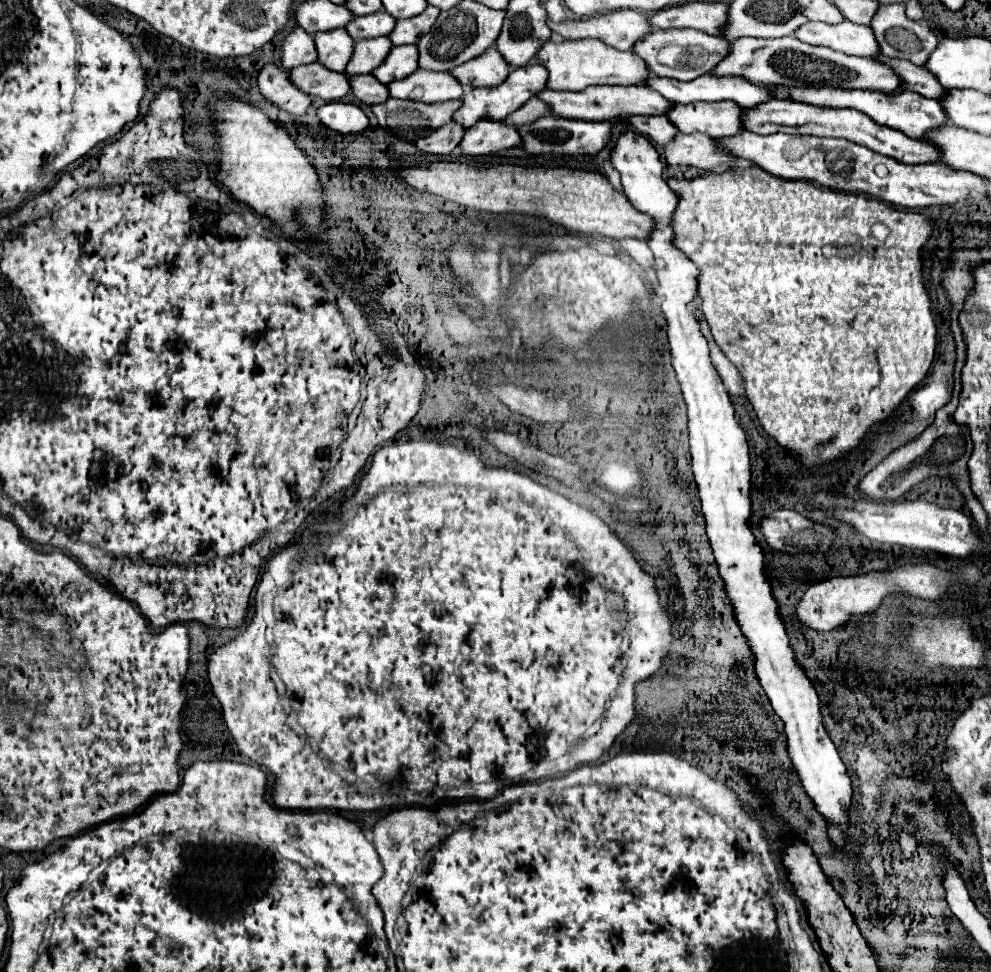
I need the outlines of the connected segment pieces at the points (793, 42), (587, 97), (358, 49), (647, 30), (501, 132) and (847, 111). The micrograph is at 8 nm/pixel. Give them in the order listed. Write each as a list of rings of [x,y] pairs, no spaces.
[[[745,36],[731,44],[731,56],[721,60],[715,74],[743,76],[755,84],[797,86],[797,88],[847,88],[847,90],[873,90],[893,94],[903,90],[899,74],[879,60],[867,60],[861,56],[847,56],[831,48],[811,46],[795,36],[787,38],[753,38]]]
[[[591,86],[583,92],[553,92],[545,88],[539,92],[539,98],[553,106],[553,110],[563,118],[579,118],[579,120],[611,120],[615,116],[627,114],[665,114],[675,104],[663,98],[659,92],[651,88],[619,88],[619,86]]]
[[[379,36],[375,40],[359,40],[353,50],[353,58],[347,64],[347,74],[349,76],[359,76],[359,74],[371,74],[379,64],[385,62],[387,54],[391,52],[393,42],[389,36]]]
[[[619,10],[603,14],[597,18],[587,18],[579,22],[555,24],[549,20],[551,30],[561,34],[565,40],[585,40],[595,38],[615,50],[633,50],[633,46],[653,32],[651,22],[635,10]]]
[[[481,118],[475,126],[471,126],[465,132],[461,140],[461,148],[465,156],[499,154],[501,150],[519,144],[521,144],[521,134],[517,126],[493,118]]]
[[[771,100],[767,104],[759,104],[755,108],[743,110],[747,130],[755,134],[813,134],[813,136],[835,136],[845,138],[855,144],[867,146],[873,152],[879,152],[883,156],[895,158],[903,164],[927,164],[927,162],[939,162],[941,148],[927,142],[927,140],[911,140],[909,136],[903,136],[903,132],[895,132],[893,128],[879,126],[875,120],[867,118],[863,112],[857,112],[853,108],[821,108],[813,104],[801,104],[793,100]]]

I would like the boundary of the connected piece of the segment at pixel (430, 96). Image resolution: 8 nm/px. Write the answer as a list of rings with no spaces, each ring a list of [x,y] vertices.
[[[419,68],[411,76],[389,84],[393,98],[407,98],[419,102],[445,102],[463,96],[463,86],[449,72],[429,72]]]

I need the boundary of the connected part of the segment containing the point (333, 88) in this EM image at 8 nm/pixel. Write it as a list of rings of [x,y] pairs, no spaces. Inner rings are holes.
[[[319,62],[293,68],[291,80],[293,84],[297,84],[297,88],[303,88],[303,92],[311,96],[319,96],[327,102],[341,100],[351,92],[351,84],[345,72],[327,70]]]

